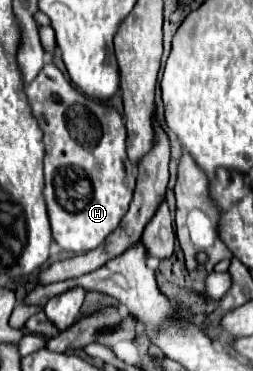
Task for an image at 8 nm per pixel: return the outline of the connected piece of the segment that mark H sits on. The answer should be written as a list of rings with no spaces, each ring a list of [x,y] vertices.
[[[46,63],[40,75],[26,85],[26,95],[32,105],[32,113],[38,119],[40,129],[44,131],[44,199],[48,207],[48,217],[52,225],[54,241],[62,251],[70,255],[80,255],[96,249],[104,243],[104,239],[118,227],[124,213],[128,211],[134,187],[136,187],[136,167],[126,157],[126,127],[120,113],[110,109],[104,103],[92,101],[84,93],[80,93],[54,63]]]

